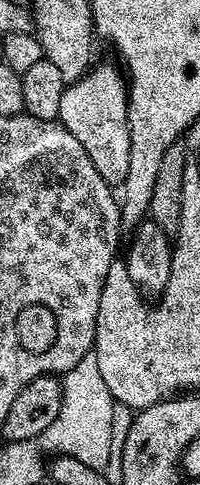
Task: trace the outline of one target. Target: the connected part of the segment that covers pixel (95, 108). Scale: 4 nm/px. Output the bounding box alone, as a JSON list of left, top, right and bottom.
[58,65,130,188]

